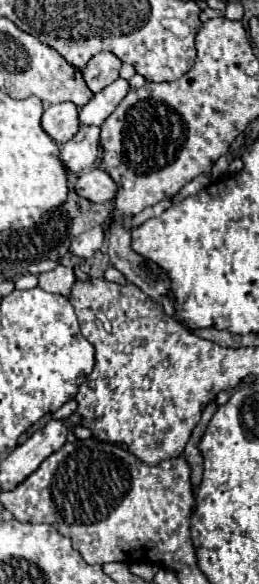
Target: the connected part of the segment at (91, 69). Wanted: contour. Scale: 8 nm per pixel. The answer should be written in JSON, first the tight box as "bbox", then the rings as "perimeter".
{"bbox":[83,53,121,93],"perimeter":[[[97,53],[83,69],[83,77],[87,87],[93,93],[99,93],[115,79],[119,79],[119,69],[121,69],[121,61],[113,53]]]}

